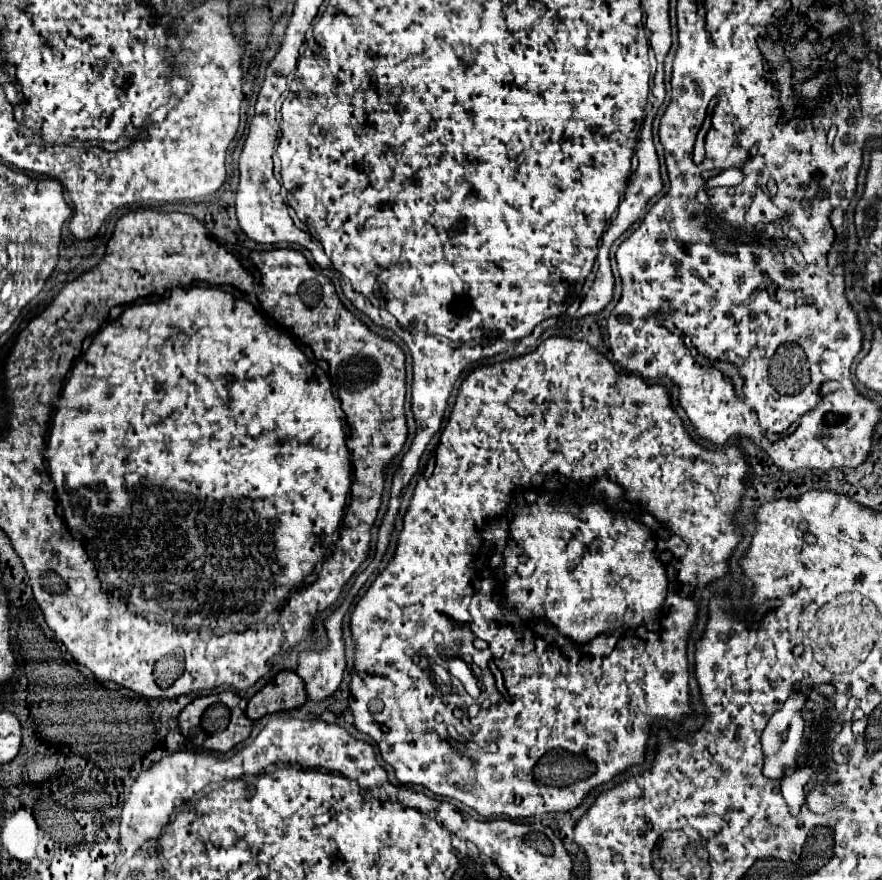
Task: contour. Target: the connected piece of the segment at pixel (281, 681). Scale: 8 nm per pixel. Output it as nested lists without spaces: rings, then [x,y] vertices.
[[[281,670],[273,682],[263,686],[247,704],[247,716],[251,720],[259,720],[265,714],[279,712],[279,710],[293,710],[303,706],[307,700],[307,692],[303,686],[303,680],[291,672]]]

